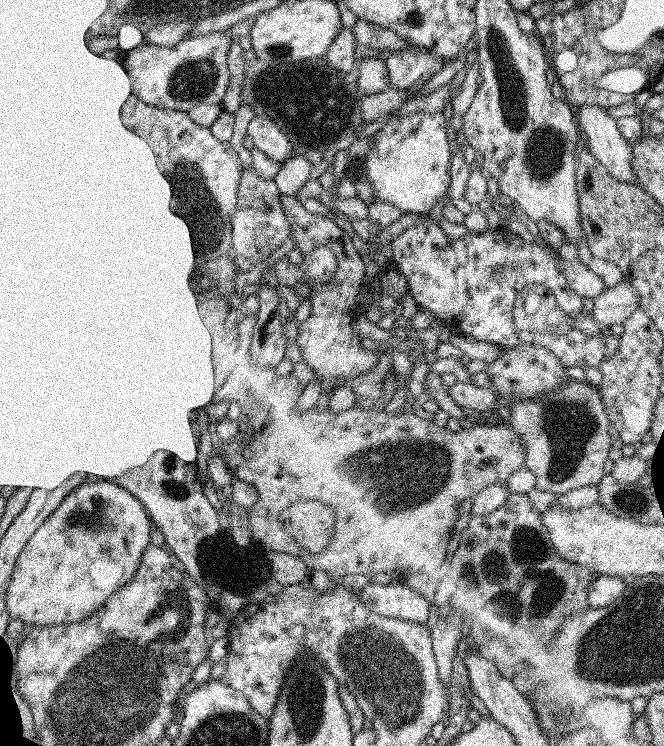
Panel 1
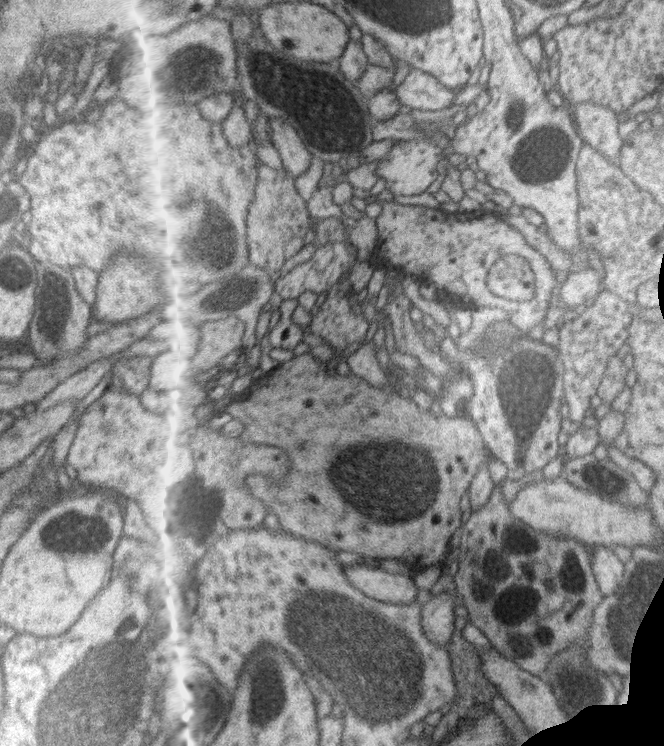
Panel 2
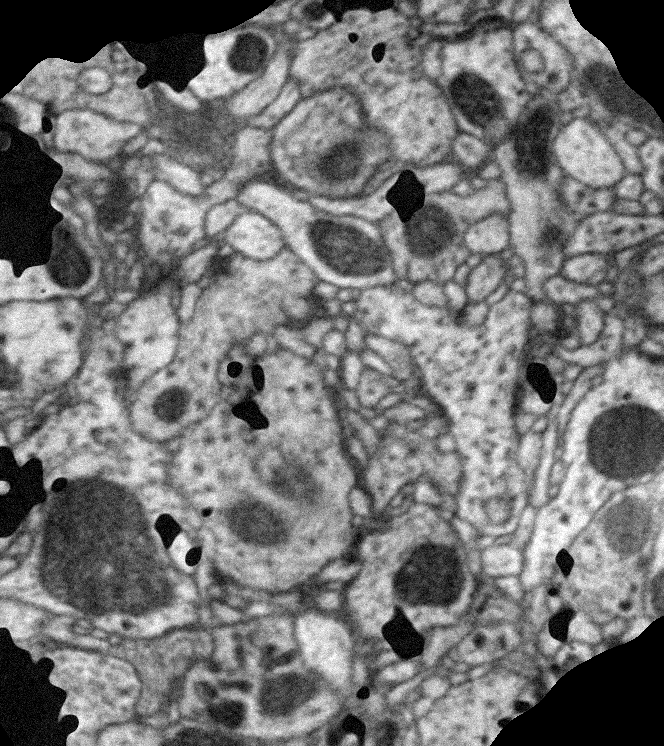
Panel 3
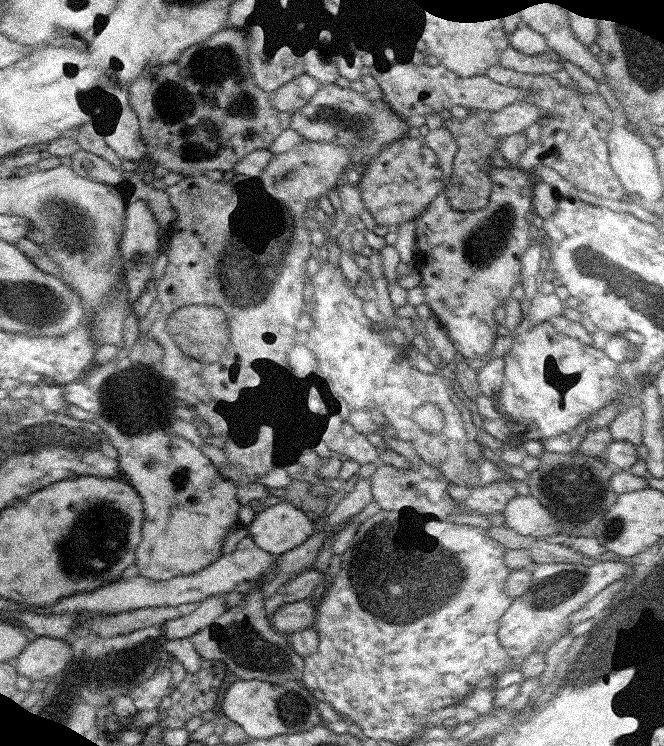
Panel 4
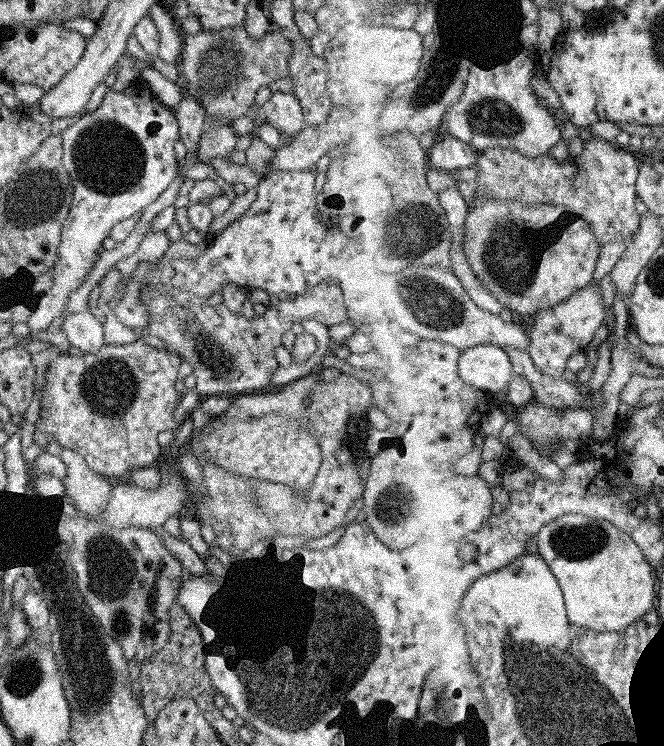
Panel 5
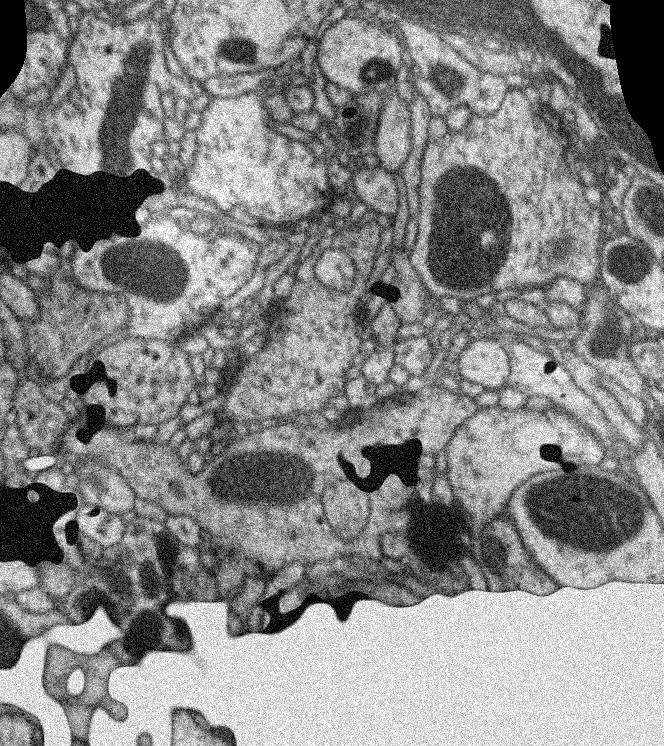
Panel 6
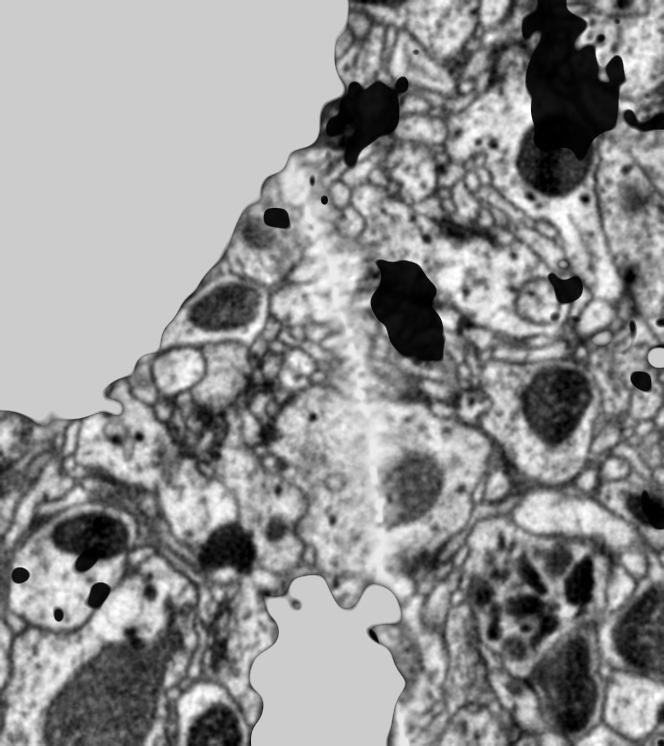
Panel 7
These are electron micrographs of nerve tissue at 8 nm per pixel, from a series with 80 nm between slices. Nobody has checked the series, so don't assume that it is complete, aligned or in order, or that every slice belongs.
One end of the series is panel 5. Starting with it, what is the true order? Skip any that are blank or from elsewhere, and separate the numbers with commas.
5, 3, 7, 2, 1, 4, 6

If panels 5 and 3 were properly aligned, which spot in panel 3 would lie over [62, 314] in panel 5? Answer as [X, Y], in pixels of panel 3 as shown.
[518, 565]

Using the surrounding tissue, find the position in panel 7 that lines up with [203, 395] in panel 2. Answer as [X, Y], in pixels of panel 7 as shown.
[222, 425]

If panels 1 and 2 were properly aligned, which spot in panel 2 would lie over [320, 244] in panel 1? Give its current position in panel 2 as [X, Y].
[330, 240]

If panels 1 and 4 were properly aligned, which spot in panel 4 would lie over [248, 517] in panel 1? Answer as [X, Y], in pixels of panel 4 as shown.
[196, 401]

